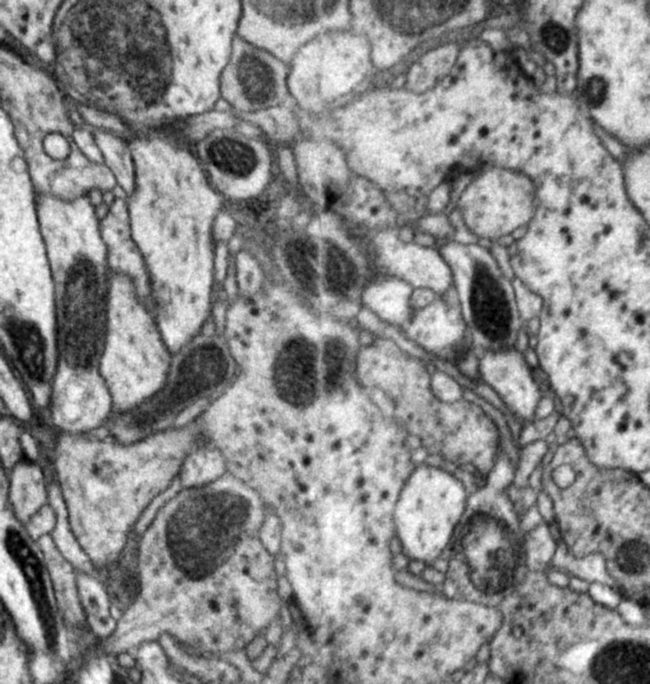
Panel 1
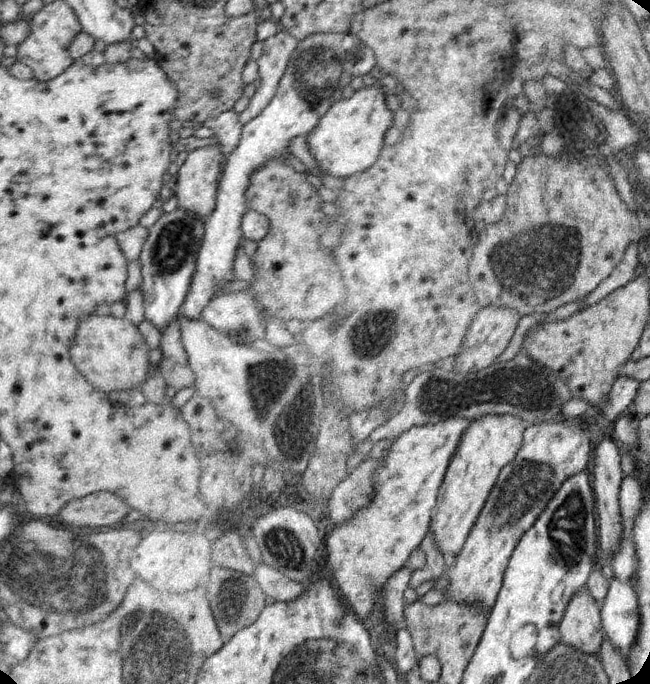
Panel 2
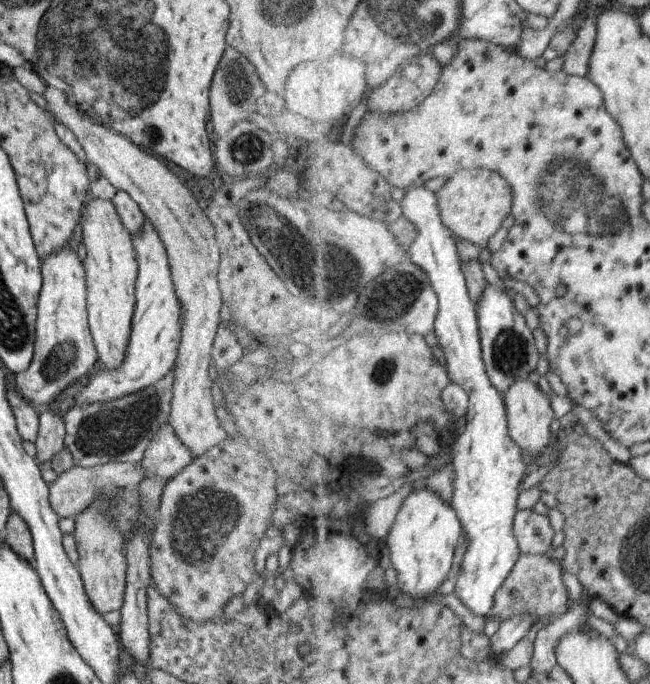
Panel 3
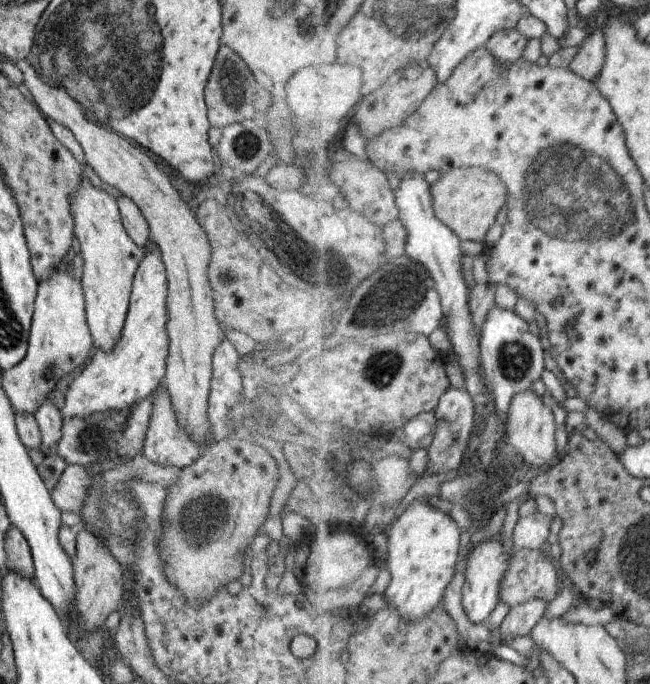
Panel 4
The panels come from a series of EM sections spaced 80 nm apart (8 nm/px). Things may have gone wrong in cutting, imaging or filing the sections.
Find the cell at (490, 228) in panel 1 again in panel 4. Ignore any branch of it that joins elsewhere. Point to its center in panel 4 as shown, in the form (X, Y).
(468, 199)

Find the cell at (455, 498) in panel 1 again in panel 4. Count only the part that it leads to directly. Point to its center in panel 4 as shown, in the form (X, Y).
(424, 545)

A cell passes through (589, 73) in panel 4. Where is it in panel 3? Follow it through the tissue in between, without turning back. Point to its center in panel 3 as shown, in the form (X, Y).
(578, 59)

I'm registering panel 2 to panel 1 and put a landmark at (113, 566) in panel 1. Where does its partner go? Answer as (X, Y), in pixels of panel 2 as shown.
(629, 291)

